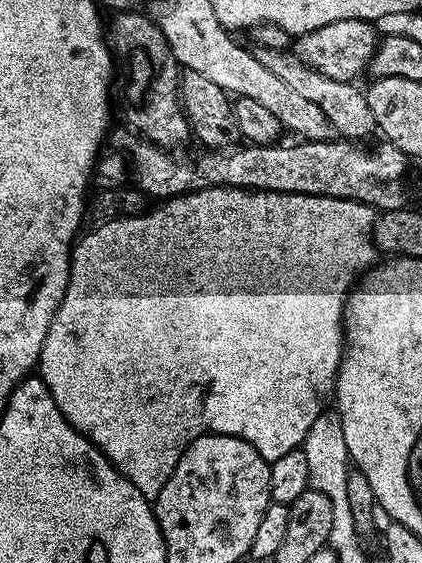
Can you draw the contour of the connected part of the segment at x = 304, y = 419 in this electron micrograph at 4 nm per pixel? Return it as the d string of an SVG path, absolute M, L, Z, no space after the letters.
M209 187L205 191L190 191L188 195L174 197L168 201L162 202L152 211L146 210L138 215L125 215L109 219L104 223L96 224L92 229L86 230L84 234L76 240L75 246L71 252L69 261L69 280L67 281L67 293L47 329L47 337L43 341L41 350L41 361L39 364L39 378L49 387L51 397L55 405L63 413L63 417L80 435L90 439L99 450L109 459L110 463L125 476L130 479L146 497L155 497L165 487L165 483L171 477L179 457L186 449L189 443L205 436L228 437L231 439L242 439L244 443L252 447L256 454L260 455L262 460L272 461L283 457L283 453L291 453L298 450L304 444L307 437L307 429L315 425L315 417L319 417L322 411L326 410L328 401L335 391L335 380L337 370L341 364L341 352L345 345L345 333L343 330L343 316L345 314L345 300L354 286L355 280L362 273L368 272L370 268L378 262L379 252L373 246L373 224L375 222L375 212L372 207L347 201L346 199L323 199L319 195L279 195L276 193L250 193L244 189L230 189L228 187Z

